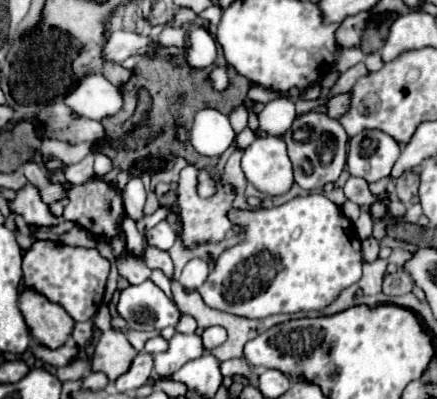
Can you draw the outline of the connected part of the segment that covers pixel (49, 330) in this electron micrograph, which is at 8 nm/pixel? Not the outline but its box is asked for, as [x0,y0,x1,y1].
[19,290,75,350]

